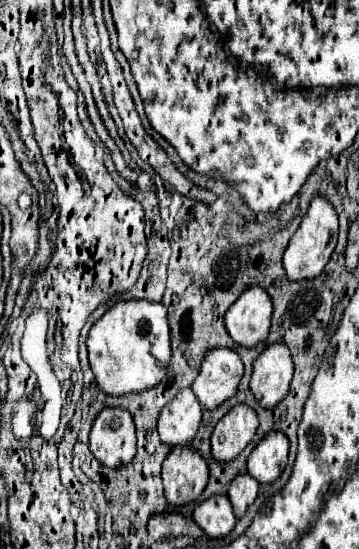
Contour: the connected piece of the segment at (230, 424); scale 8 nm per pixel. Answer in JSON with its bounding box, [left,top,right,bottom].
[211,405,257,463]

